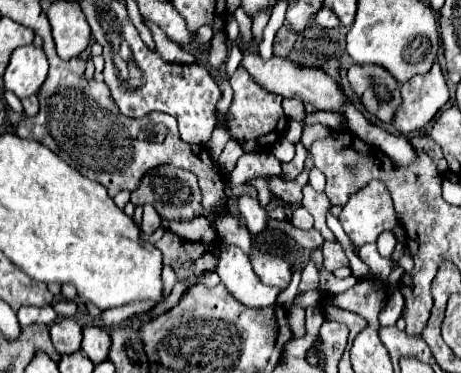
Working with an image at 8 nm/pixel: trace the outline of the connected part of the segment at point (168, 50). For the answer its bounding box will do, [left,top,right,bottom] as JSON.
[144,21,194,65]

